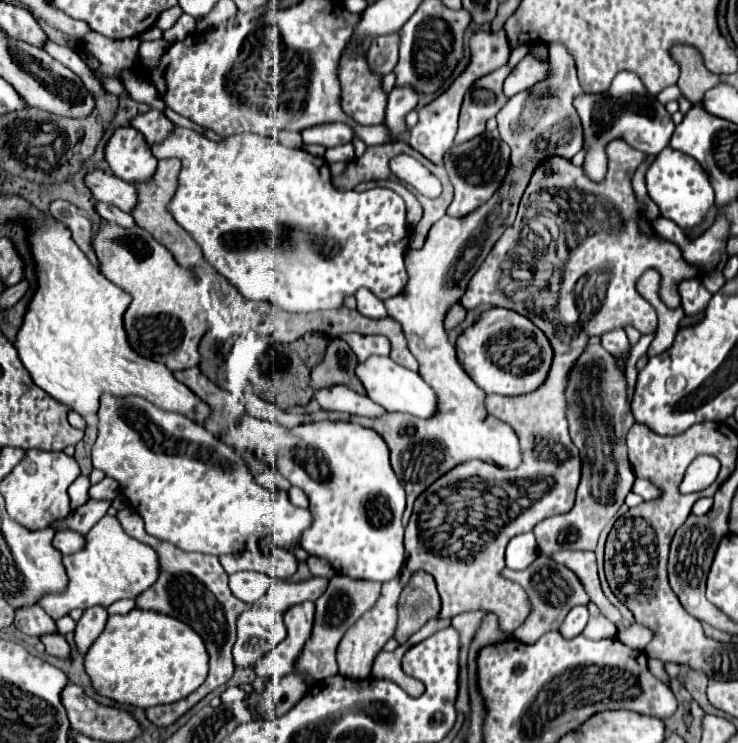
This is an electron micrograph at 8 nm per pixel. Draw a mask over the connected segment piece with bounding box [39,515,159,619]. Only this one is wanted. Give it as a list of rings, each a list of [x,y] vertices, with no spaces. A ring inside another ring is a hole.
[[[105,515],[89,533],[87,545],[83,551],[73,555],[63,555],[63,565],[69,577],[69,587],[65,593],[45,595],[39,605],[53,617],[59,619],[71,609],[85,609],[93,605],[109,607],[119,599],[135,599],[141,591],[151,587],[159,575],[157,553],[137,539],[129,537],[119,521],[111,515]]]

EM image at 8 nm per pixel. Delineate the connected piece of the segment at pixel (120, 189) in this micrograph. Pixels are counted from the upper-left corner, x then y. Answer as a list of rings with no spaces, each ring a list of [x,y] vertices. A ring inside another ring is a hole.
[[[101,169],[91,171],[85,177],[85,183],[97,201],[103,201],[103,203],[109,203],[113,207],[119,207],[121,211],[133,213],[133,203],[137,203],[135,185],[121,181],[119,177],[105,173]]]

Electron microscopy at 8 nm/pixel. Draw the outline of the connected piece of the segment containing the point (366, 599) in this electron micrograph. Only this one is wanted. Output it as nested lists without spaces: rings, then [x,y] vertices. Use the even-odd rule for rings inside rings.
[[[335,575],[327,587],[327,591],[315,601],[317,613],[315,613],[315,625],[313,625],[313,635],[309,639],[309,643],[305,645],[301,659],[297,661],[297,667],[305,673],[309,673],[311,679],[325,679],[325,677],[333,677],[339,675],[339,667],[337,667],[337,647],[341,637],[345,635],[345,631],[365,613],[369,611],[377,599],[379,599],[379,589],[381,583],[377,581],[357,581],[357,579],[349,579],[347,575]]]

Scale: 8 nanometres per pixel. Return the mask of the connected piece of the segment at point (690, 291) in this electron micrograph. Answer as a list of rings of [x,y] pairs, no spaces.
[[[685,279],[679,283],[679,295],[681,295],[681,307],[685,309],[685,315],[695,317],[697,313],[703,313],[711,301],[711,293],[703,287],[701,279]]]

